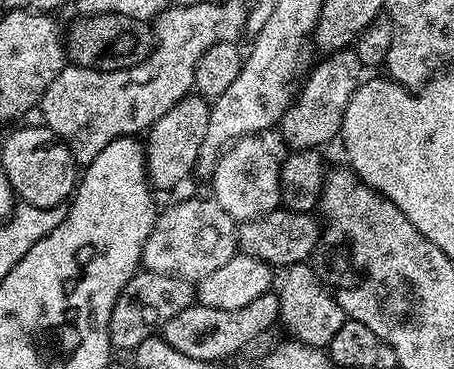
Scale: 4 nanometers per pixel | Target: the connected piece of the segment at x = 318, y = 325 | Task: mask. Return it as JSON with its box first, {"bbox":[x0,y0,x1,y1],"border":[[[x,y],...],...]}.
{"bbox":[277,263,345,350],"border":[[[300,263],[290,266],[283,277],[283,286],[277,289],[277,317],[292,333],[296,342],[309,348],[326,350],[333,335],[343,326],[345,314],[339,305],[336,294],[323,286],[323,281],[310,269],[310,264]]]}

